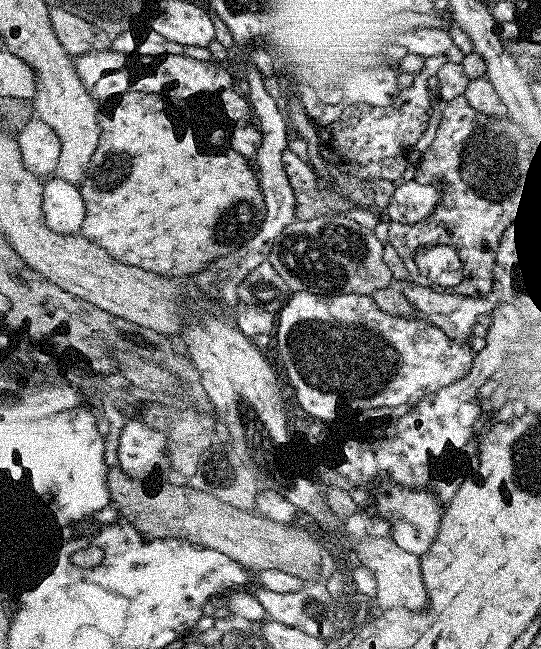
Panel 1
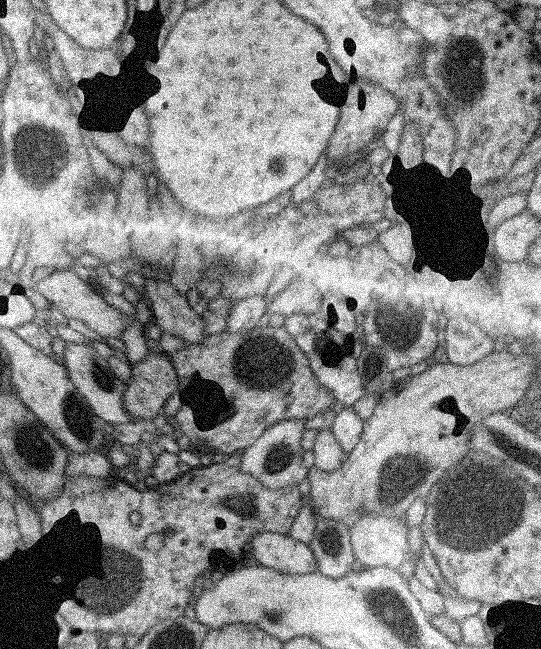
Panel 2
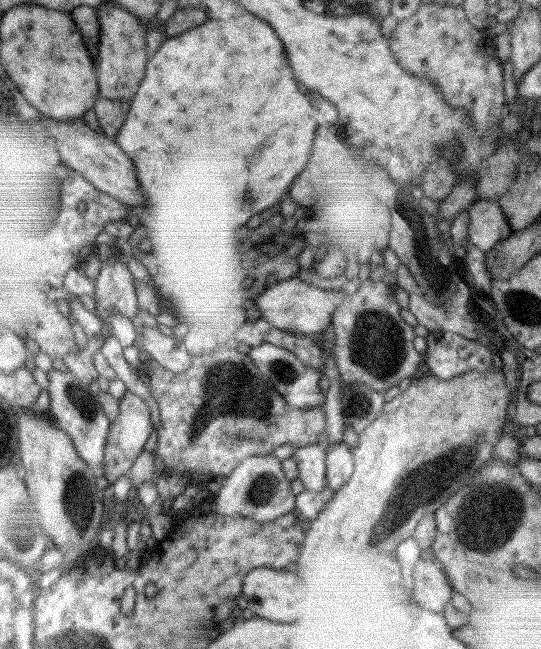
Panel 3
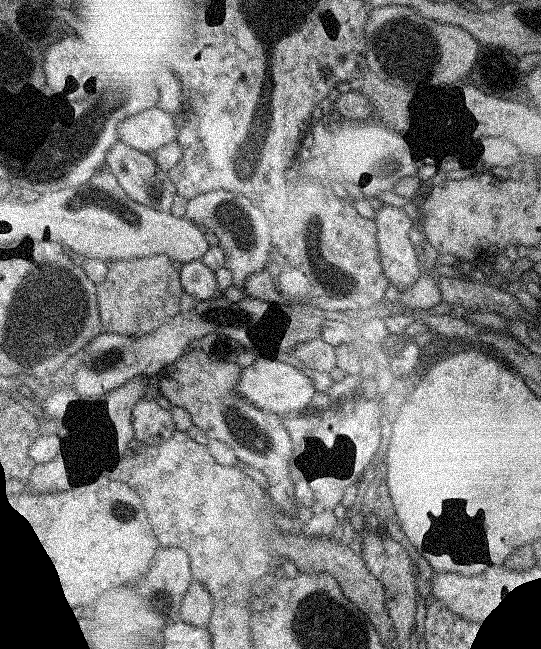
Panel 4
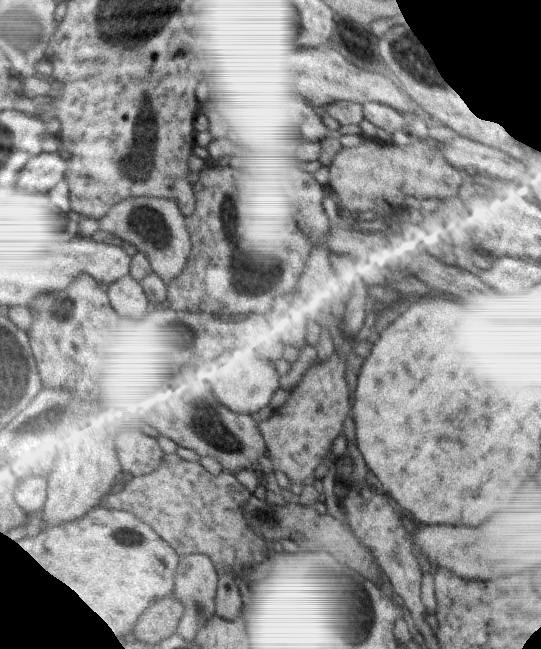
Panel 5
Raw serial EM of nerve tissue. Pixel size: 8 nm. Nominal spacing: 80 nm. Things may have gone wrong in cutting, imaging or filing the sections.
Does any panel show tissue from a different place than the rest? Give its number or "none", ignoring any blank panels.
1

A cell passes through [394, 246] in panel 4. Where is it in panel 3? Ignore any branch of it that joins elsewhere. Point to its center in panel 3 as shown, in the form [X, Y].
[128, 437]

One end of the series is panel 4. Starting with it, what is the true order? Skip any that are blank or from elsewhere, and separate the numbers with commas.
4, 5, 2, 3

